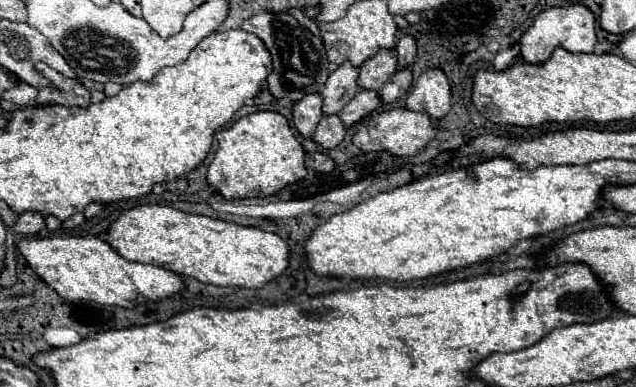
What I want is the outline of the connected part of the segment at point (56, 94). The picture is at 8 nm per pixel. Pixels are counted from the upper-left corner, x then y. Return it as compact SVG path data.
M38 63L36 69L54 85L54 87L40 89L36 99L38 105L80 105L80 107L90 105L90 91L84 85L80 85L76 79L62 77L58 71L50 69L46 63Z

